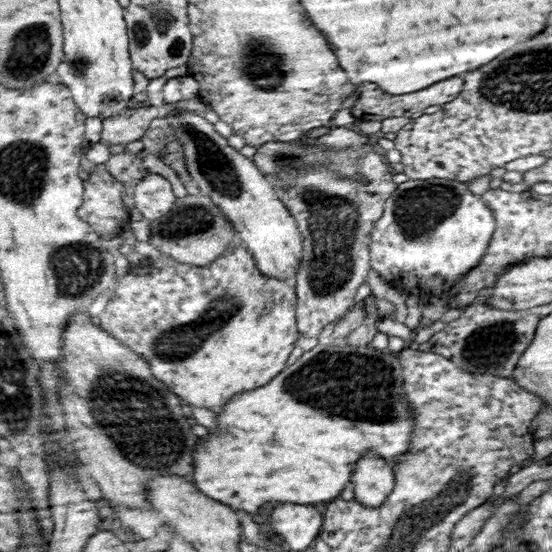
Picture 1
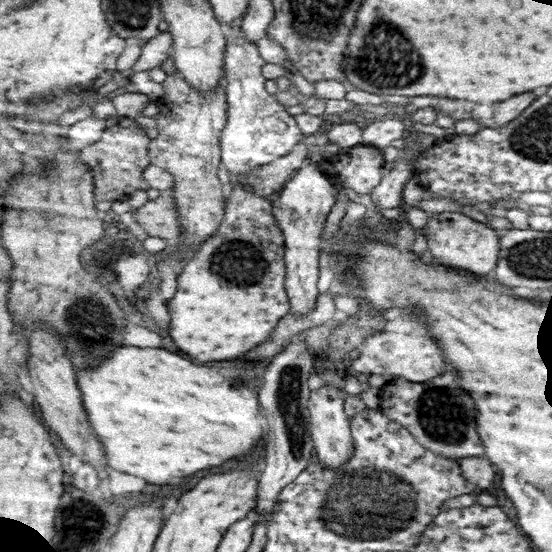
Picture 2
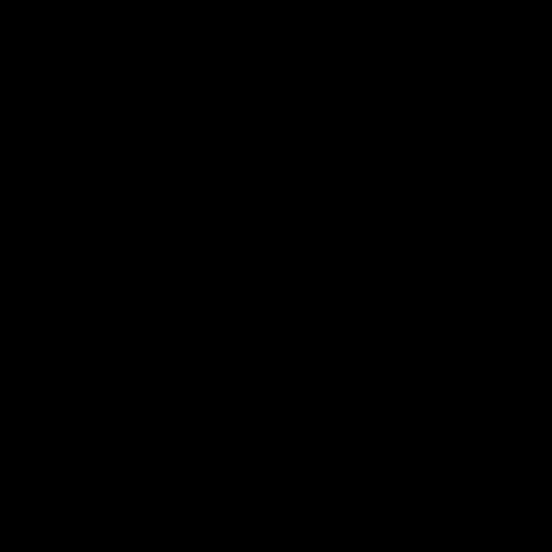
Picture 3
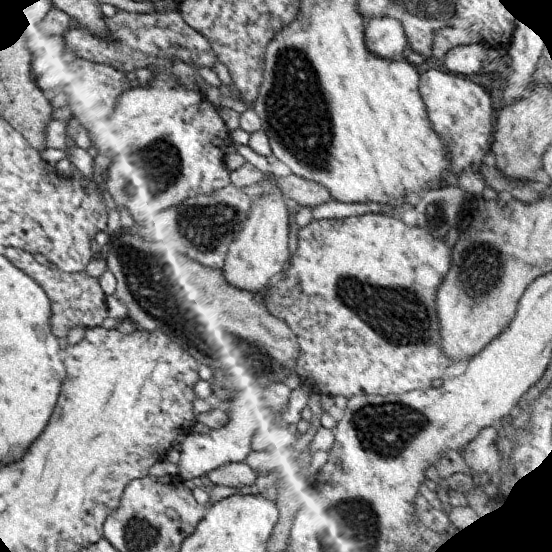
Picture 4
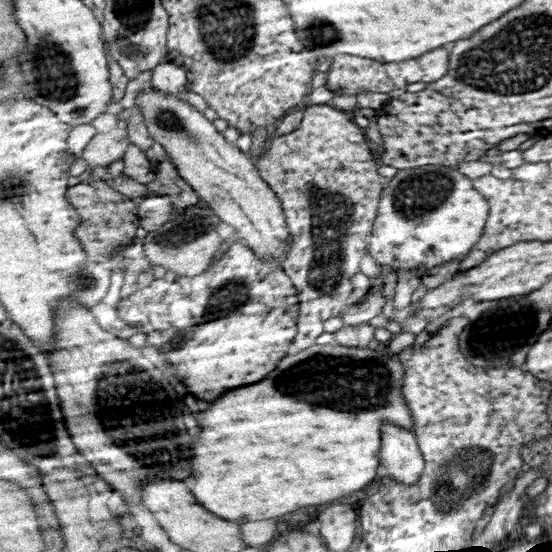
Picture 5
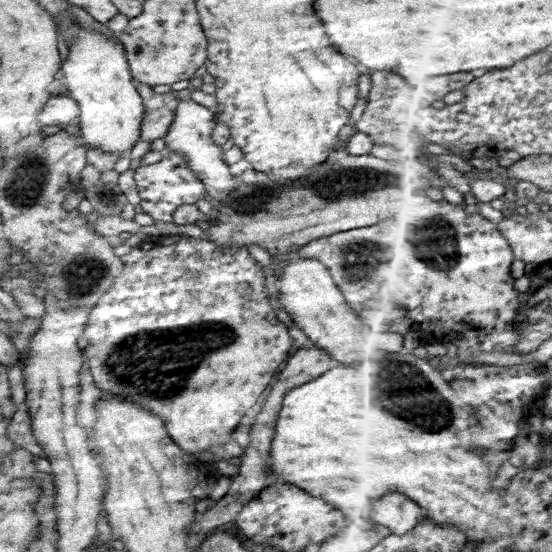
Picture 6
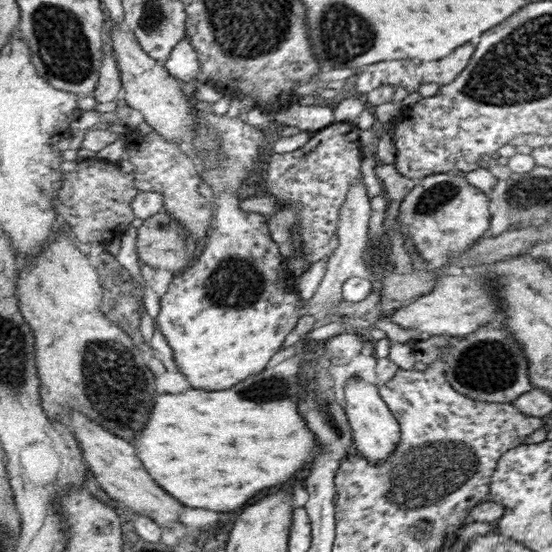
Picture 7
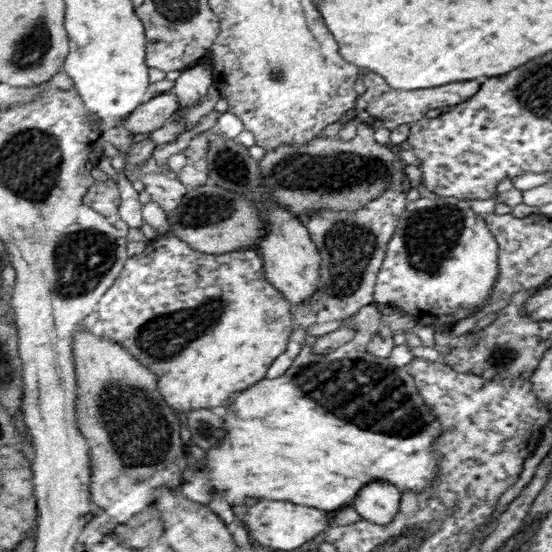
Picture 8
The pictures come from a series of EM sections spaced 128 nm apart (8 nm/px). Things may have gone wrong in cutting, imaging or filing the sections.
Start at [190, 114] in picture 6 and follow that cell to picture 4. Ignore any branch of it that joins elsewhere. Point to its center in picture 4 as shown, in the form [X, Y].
[201, 452]

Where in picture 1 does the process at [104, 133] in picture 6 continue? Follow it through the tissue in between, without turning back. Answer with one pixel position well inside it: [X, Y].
[99, 67]

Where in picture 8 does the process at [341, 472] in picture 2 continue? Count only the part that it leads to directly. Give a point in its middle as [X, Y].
[490, 428]

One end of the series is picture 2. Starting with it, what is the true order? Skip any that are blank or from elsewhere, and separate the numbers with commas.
2, 7, 5, 1, 8, 4, 6

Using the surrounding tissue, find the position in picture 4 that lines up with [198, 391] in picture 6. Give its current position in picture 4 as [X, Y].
[406, 265]

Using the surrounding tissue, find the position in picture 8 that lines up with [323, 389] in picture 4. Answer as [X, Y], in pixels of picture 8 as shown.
[154, 238]

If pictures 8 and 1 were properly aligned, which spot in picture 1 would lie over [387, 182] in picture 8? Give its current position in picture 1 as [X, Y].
[378, 171]

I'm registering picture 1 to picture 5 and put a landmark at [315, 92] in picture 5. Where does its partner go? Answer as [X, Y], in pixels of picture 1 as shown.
[340, 114]

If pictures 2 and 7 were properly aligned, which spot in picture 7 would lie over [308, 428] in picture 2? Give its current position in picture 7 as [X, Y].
[343, 411]

